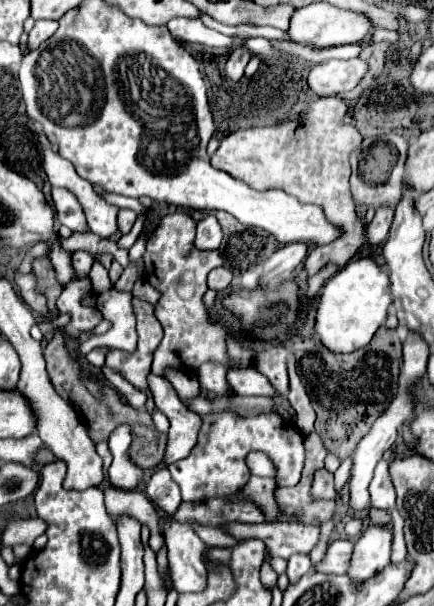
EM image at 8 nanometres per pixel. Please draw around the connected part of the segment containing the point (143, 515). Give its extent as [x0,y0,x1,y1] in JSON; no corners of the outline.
[105,486,163,552]

